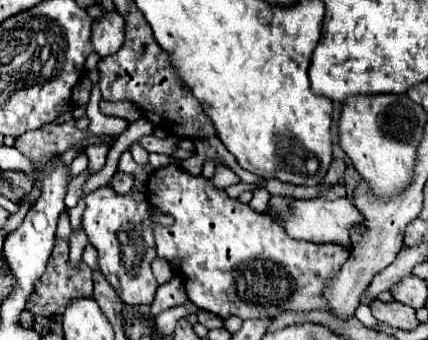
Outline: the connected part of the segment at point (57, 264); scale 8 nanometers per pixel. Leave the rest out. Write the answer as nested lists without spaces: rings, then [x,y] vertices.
[[[56,240],[56,246],[52,250],[52,256],[48,260],[48,268],[40,282],[36,284],[36,292],[28,302],[28,310],[32,314],[42,314],[42,316],[54,316],[54,314],[64,314],[66,306],[76,300],[76,298],[90,298],[94,292],[94,282],[92,282],[92,270],[80,262],[80,266],[72,266],[68,262],[68,242],[66,240]]]

